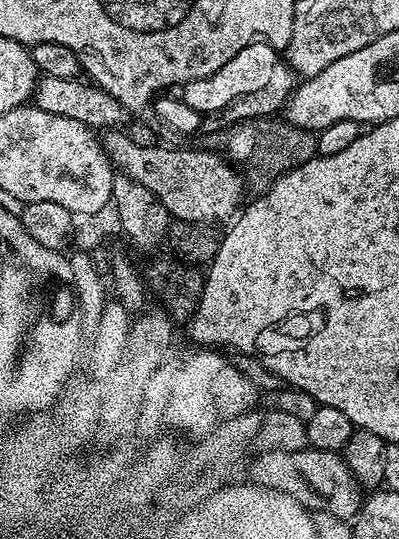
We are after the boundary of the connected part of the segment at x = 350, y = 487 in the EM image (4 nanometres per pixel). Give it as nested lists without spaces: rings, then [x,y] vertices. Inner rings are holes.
[[[261,450],[249,465],[248,480],[263,488],[275,489],[295,498],[308,511],[326,511],[340,519],[353,520],[361,510],[363,495],[359,484],[344,458],[334,451],[315,450]]]

